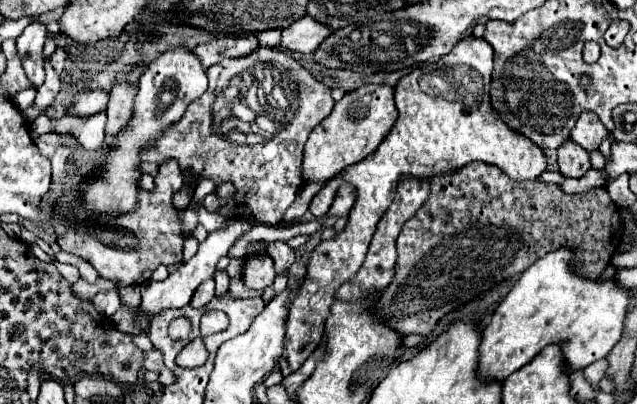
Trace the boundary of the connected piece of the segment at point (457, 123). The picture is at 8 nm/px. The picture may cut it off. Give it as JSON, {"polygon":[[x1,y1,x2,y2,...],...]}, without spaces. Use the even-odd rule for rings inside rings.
{"polygon":[[474,36,460,40,450,56,406,74,396,84,394,92,400,116,376,152,344,168,318,192,318,196,314,196,310,212,314,216,324,216,342,186,342,180,357,189,357,199,348,214,344,230,314,248,306,280,290,304,286,330,288,344,286,352,278,360,282,376,296,372,322,342,330,306,336,302,336,290,362,266,377,224,390,206,396,186,404,176,431,178,456,171,474,160,498,166,512,180,534,180,546,170,544,152,530,138,510,130,508,124,504,124,494,112,490,104,490,78,492,46,484,38]]}

